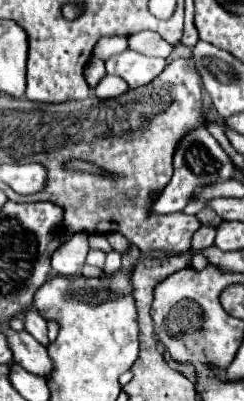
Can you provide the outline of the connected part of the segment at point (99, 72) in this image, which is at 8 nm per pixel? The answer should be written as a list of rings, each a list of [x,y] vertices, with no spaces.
[[[91,57],[89,63],[87,63],[87,69],[85,69],[85,79],[87,79],[89,87],[93,89],[93,85],[97,85],[97,83],[105,77],[105,73],[107,73],[107,71],[105,71],[103,61],[97,59],[97,57]]]

